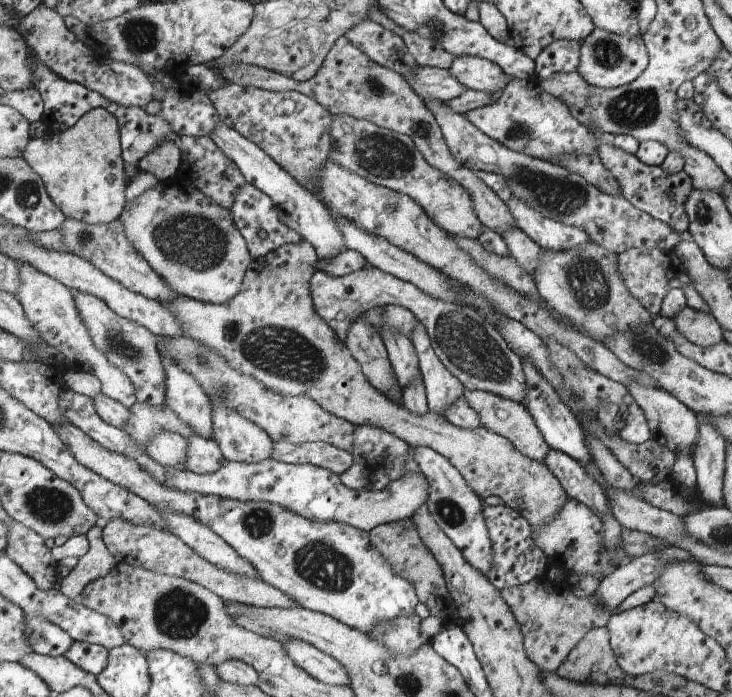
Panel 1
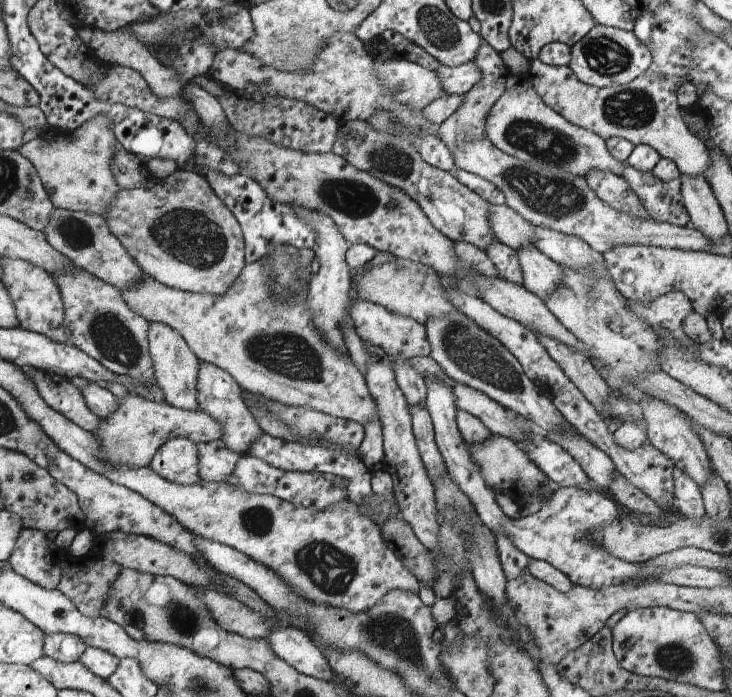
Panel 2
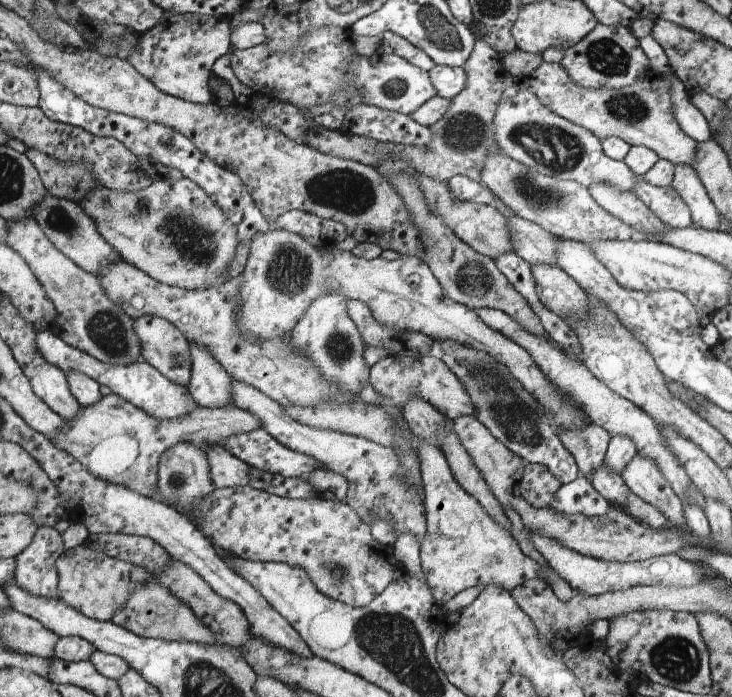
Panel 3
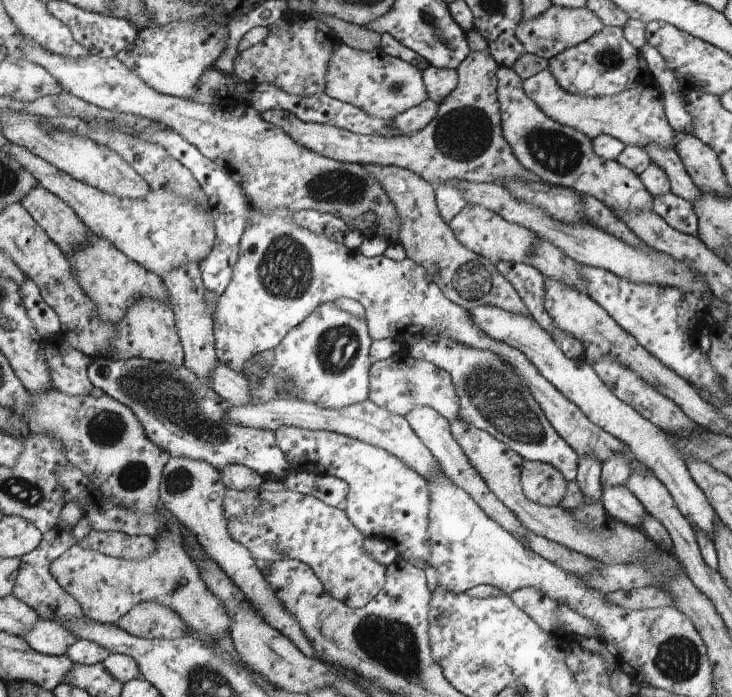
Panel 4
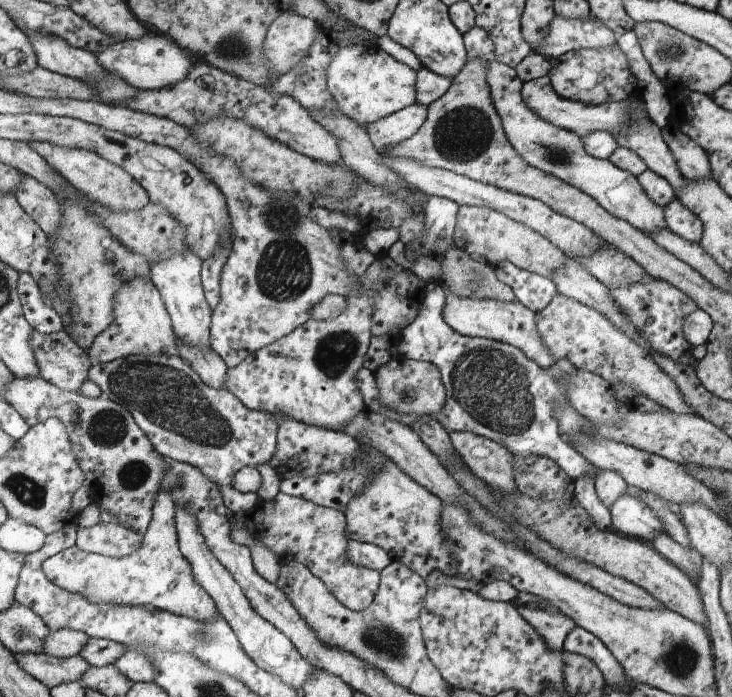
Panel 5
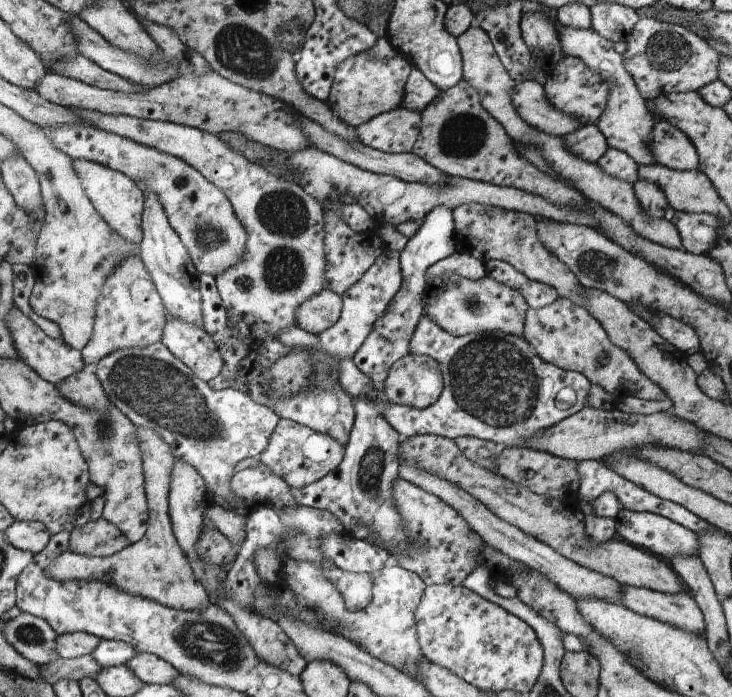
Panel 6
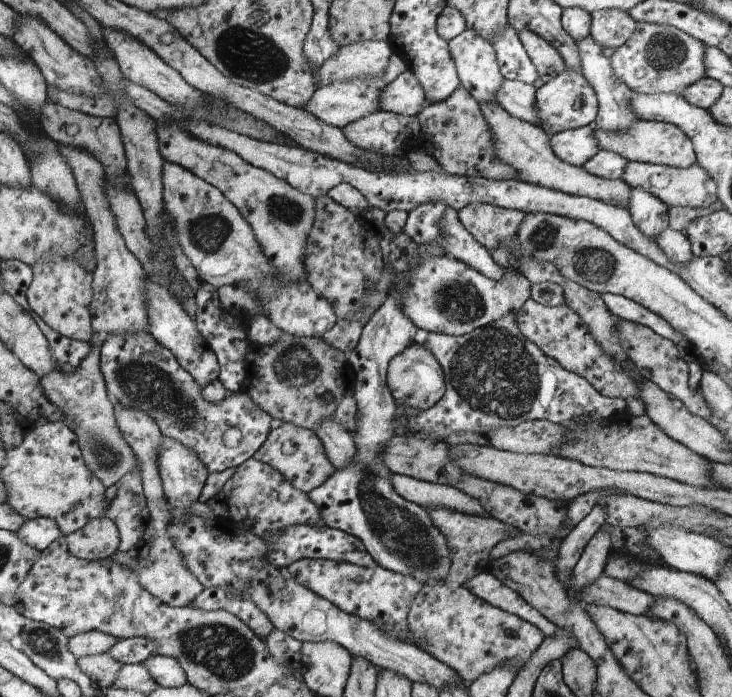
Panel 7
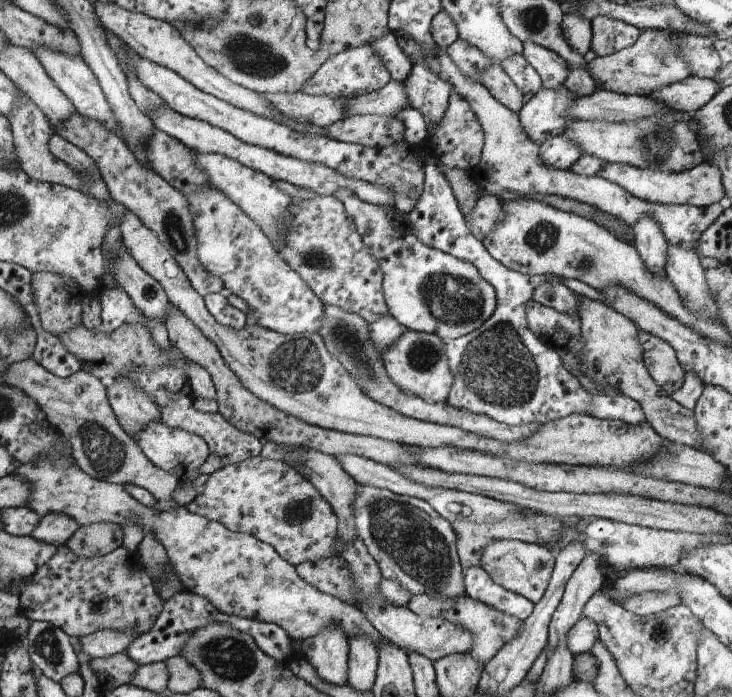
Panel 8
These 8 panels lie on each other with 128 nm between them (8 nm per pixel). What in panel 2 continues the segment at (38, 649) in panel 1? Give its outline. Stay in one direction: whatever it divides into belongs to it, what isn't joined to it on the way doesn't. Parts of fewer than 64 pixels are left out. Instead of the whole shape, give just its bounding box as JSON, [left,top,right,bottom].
[45,633,86,662]

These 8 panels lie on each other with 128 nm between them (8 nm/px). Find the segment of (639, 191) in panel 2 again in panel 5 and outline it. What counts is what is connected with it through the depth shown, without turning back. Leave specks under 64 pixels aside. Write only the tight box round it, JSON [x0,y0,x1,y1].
[664,197,704,244]

